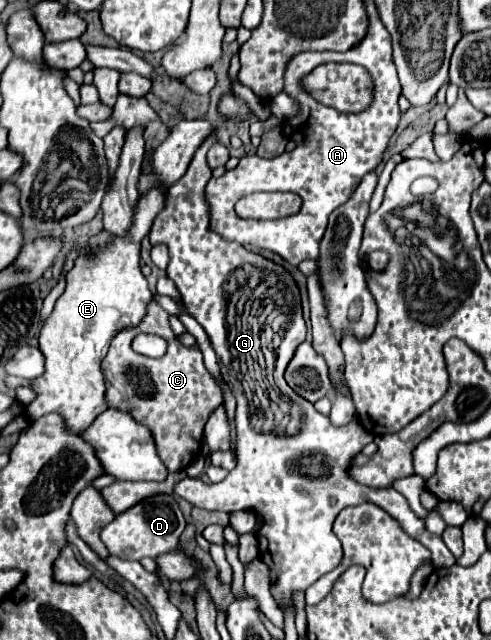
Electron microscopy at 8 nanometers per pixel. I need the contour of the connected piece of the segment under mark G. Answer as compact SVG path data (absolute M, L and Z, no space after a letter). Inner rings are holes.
M216 131L208 135L208 139L204 139L204 143L198 147L184 177L170 187L164 209L152 223L150 243L164 243L168 247L170 263L166 273L178 285L188 315L192 315L208 333L218 355L222 377L236 397L234 447L238 465L220 483L209 485L200 478L186 477L174 487L174 493L178 493L194 507L206 511L234 513L248 509L258 513L264 519L262 533L258 531L259 555L270 565L272 595L276 603L286 603L290 609L294 609L292 591L306 591L306 587L310 587L316 579L338 567L342 549L340 541L332 533L332 523L336 515L348 505L378 505L390 513L410 537L418 539L432 551L432 561L436 567L452 567L456 557L444 545L442 537L426 531L424 521L410 509L402 493L392 487L372 489L350 477L348 469L354 455L358 455L364 445L374 439L374 435L366 431L358 419L344 427L332 425L326 415L318 413L312 403L296 395L284 381L286 363L294 357L296 347L306 339L300 291L284 267L264 259L258 253L246 251L236 241L226 241L218 233L210 231L210 205L204 189L212 177L212 169L206 163L206 153L214 143ZM244 265L276 271L278 275L284 275L288 283L288 293L280 307L274 301L274 311L262 319L256 319L254 315L252 323L244 321L244 311L236 311L236 315L230 311L232 299L230 293L226 293L228 275ZM270 395L282 395L284 403L278 411L270 411ZM292 417L300 419L300 429L294 435L290 435L290 431L286 433L284 423L284 419L290 421Z

